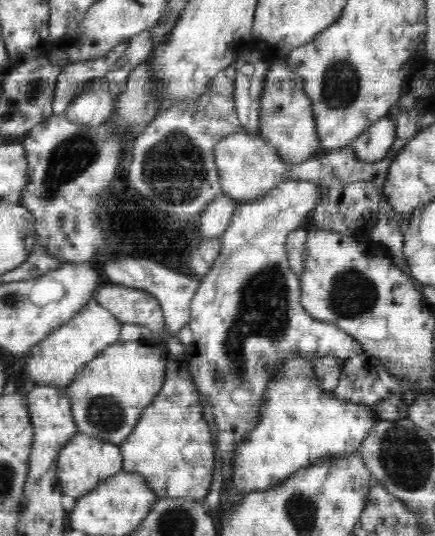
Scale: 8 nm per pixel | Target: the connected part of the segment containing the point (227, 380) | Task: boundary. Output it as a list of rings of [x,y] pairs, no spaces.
[[[286,180],[271,189],[266,196],[256,200],[243,201],[230,219],[228,227],[220,235],[220,255],[214,265],[200,280],[191,303],[189,326],[193,342],[185,351],[186,364],[197,390],[212,408],[216,421],[215,447],[224,466],[223,485],[232,479],[234,453],[238,446],[249,438],[249,434],[260,422],[259,412],[265,407],[266,389],[274,379],[276,369],[284,365],[288,357],[336,357],[340,360],[360,355],[362,346],[350,334],[338,326],[314,319],[301,305],[301,283],[296,274],[291,273],[287,258],[287,235],[302,225],[302,220],[318,202],[324,198],[323,190],[316,182]]]

